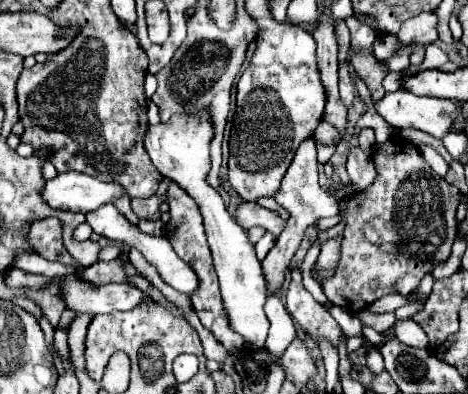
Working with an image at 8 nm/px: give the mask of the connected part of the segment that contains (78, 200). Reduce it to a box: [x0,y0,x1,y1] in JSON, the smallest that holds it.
[43,172,127,212]

